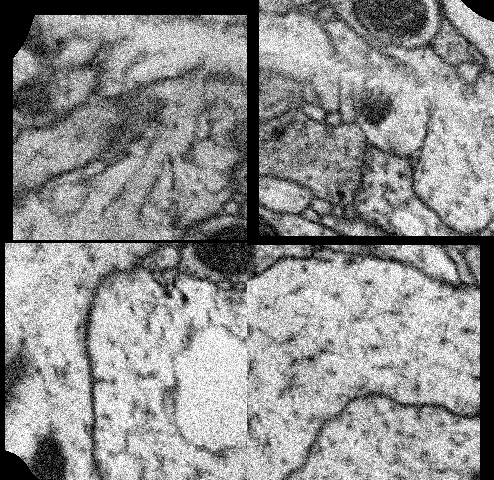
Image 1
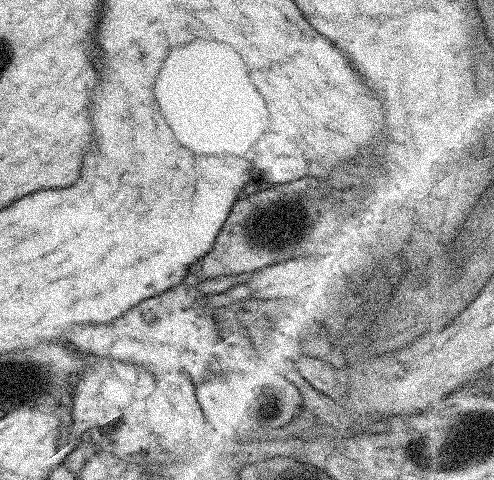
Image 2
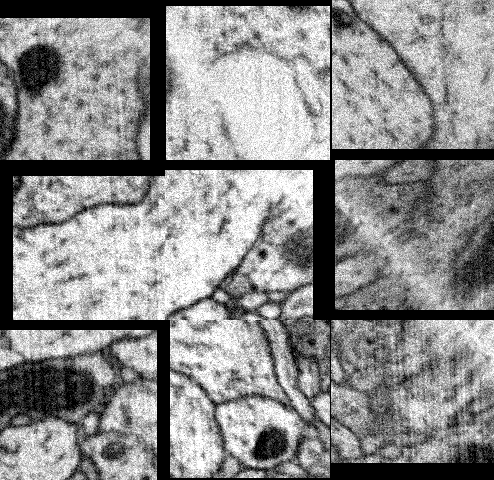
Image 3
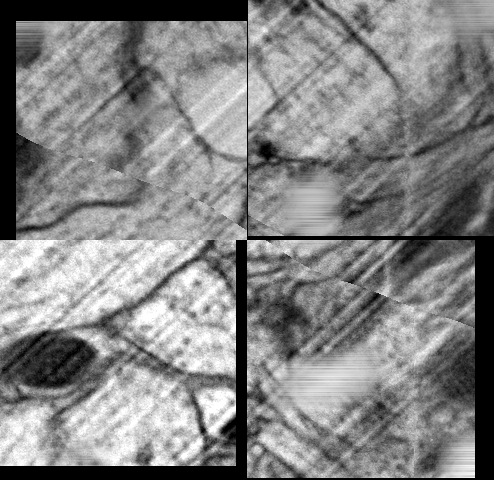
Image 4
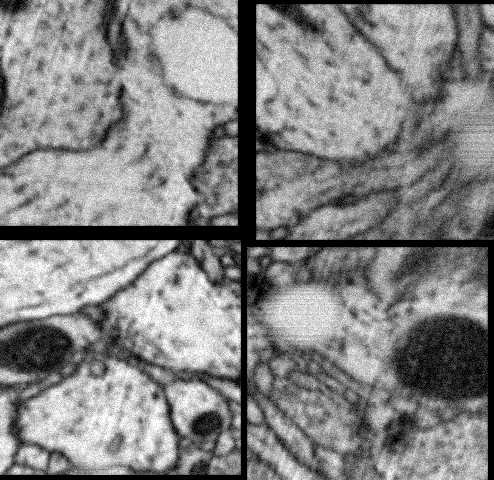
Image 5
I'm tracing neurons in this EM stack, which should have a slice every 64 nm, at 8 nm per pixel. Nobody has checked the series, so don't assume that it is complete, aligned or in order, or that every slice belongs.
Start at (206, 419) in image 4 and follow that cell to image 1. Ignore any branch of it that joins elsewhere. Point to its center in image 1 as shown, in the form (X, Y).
(391, 109)

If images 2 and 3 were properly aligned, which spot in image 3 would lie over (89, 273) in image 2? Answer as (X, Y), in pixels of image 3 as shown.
(146, 291)

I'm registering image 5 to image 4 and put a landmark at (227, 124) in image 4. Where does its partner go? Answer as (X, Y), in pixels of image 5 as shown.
(196, 69)

